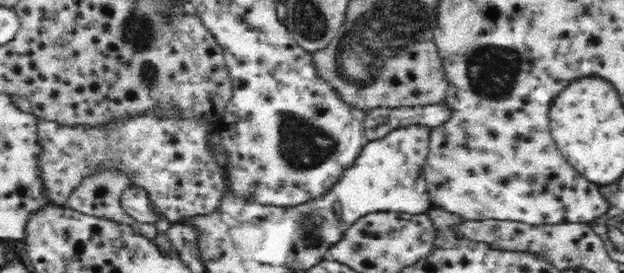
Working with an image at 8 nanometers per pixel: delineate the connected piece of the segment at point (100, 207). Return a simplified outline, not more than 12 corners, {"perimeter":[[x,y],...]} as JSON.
{"perimeter":[[122,173],[86,178],[64,206],[130,223],[120,204],[131,181]]}

